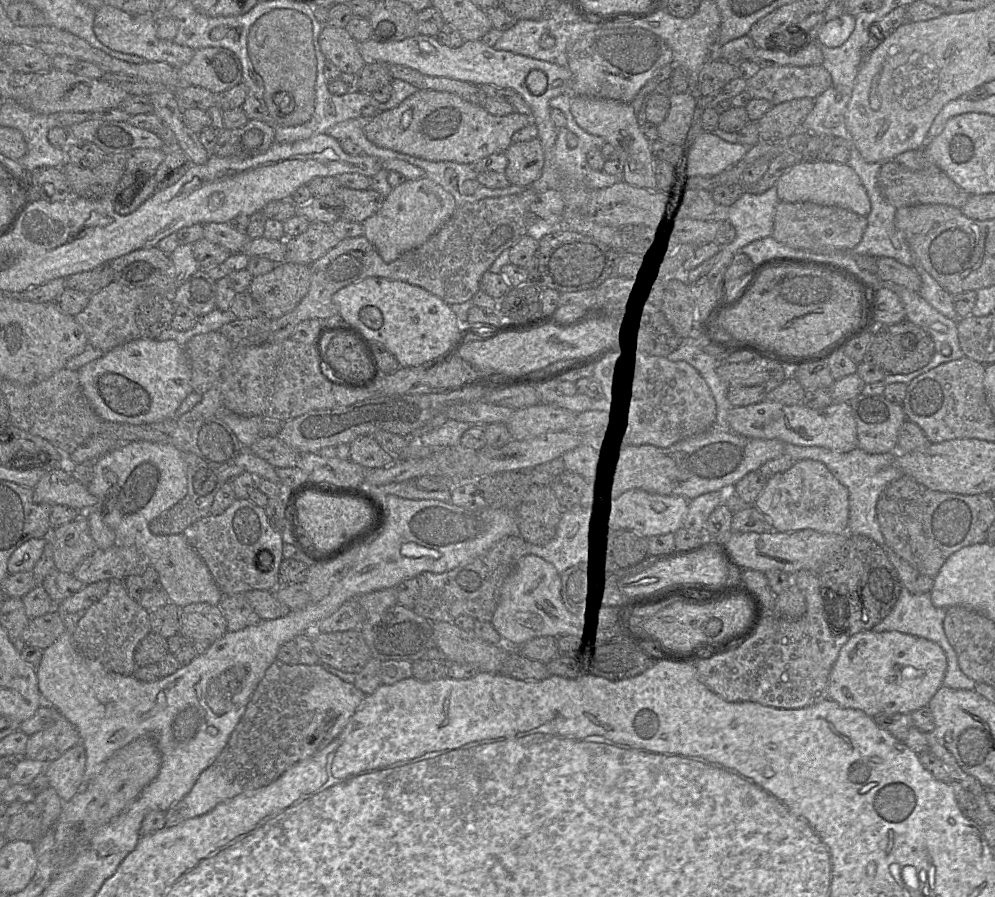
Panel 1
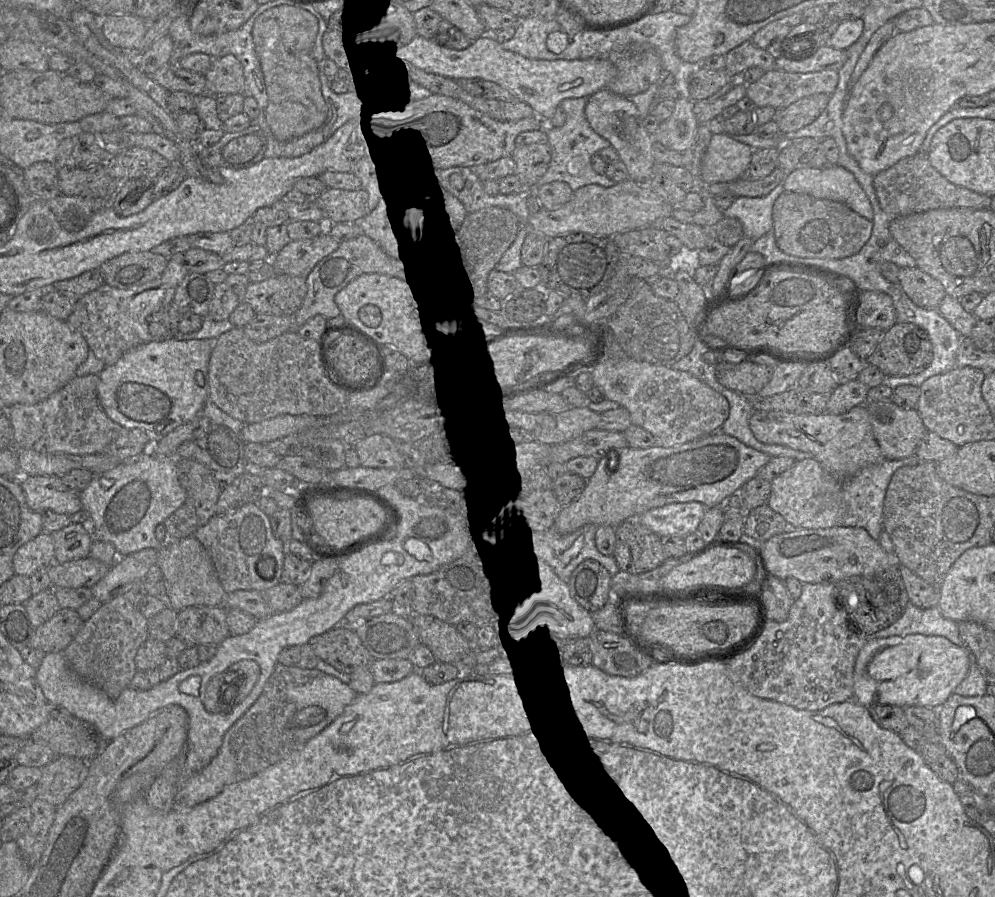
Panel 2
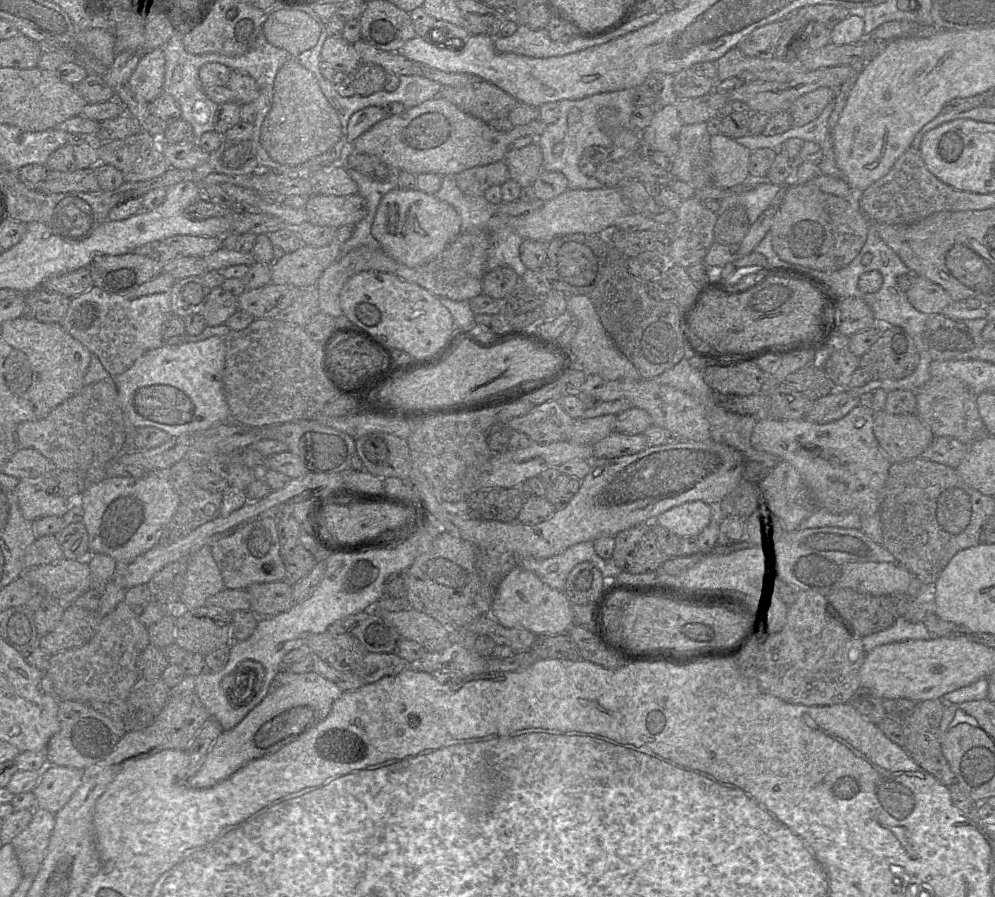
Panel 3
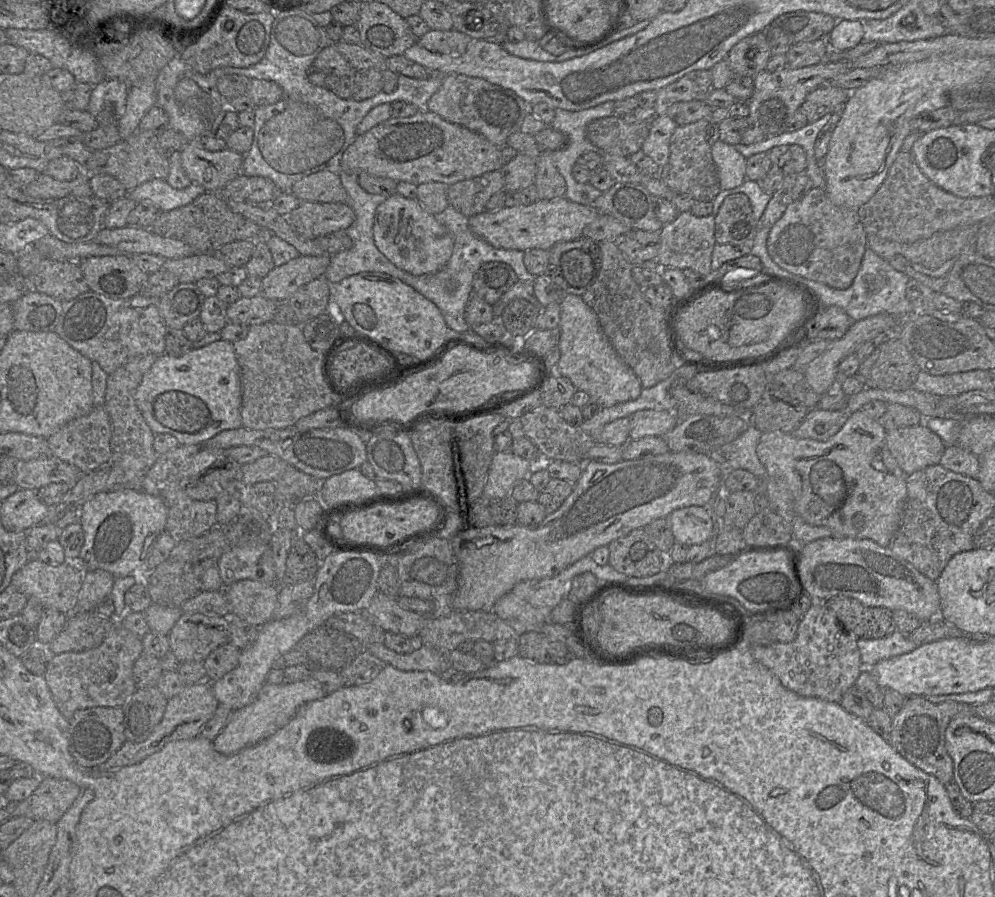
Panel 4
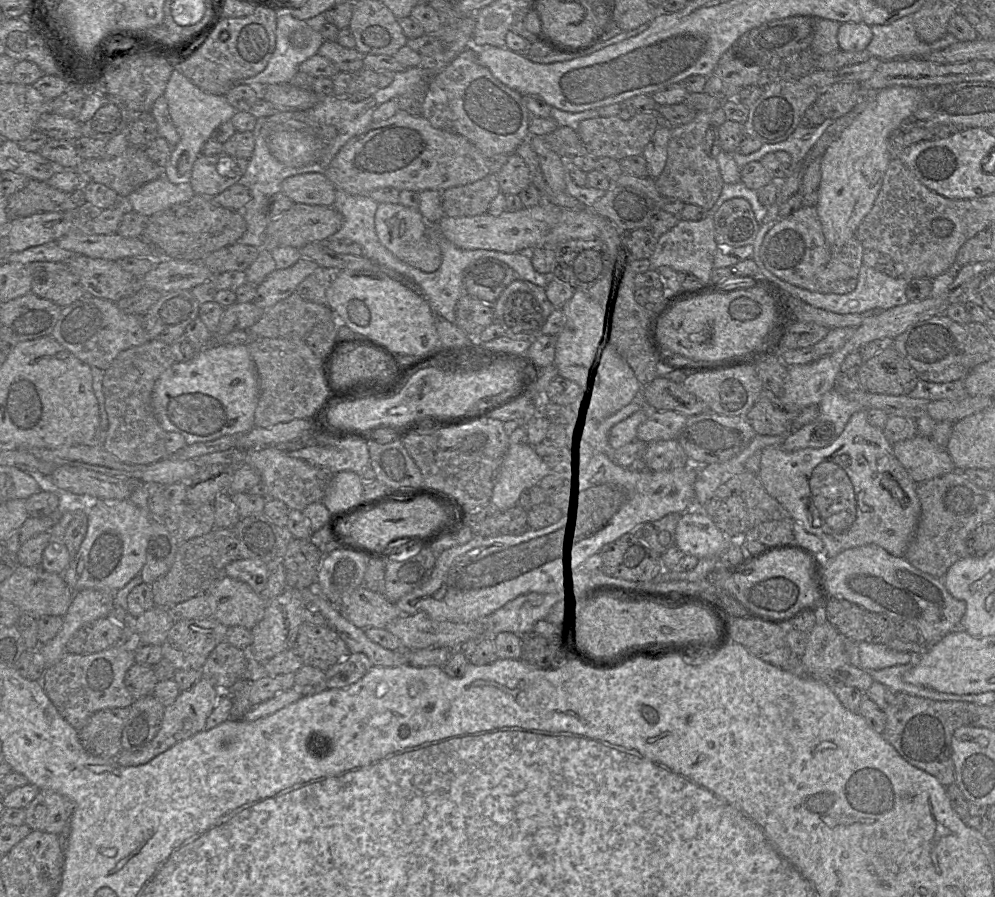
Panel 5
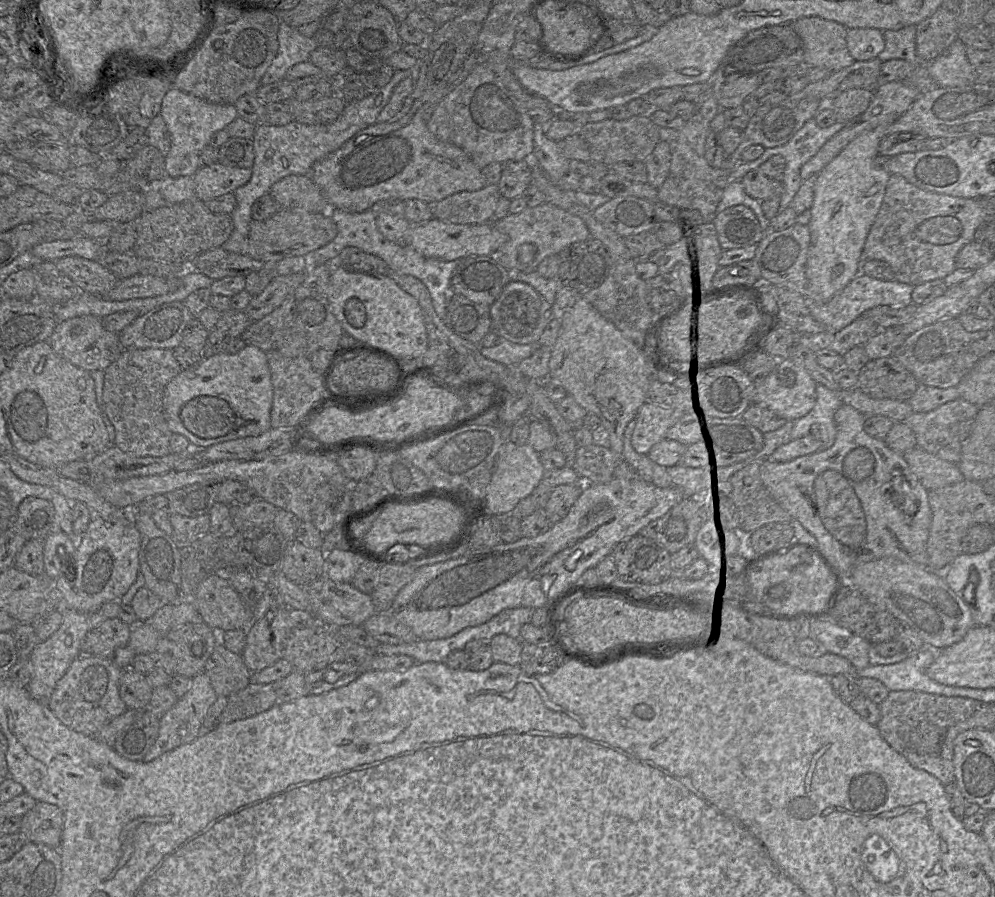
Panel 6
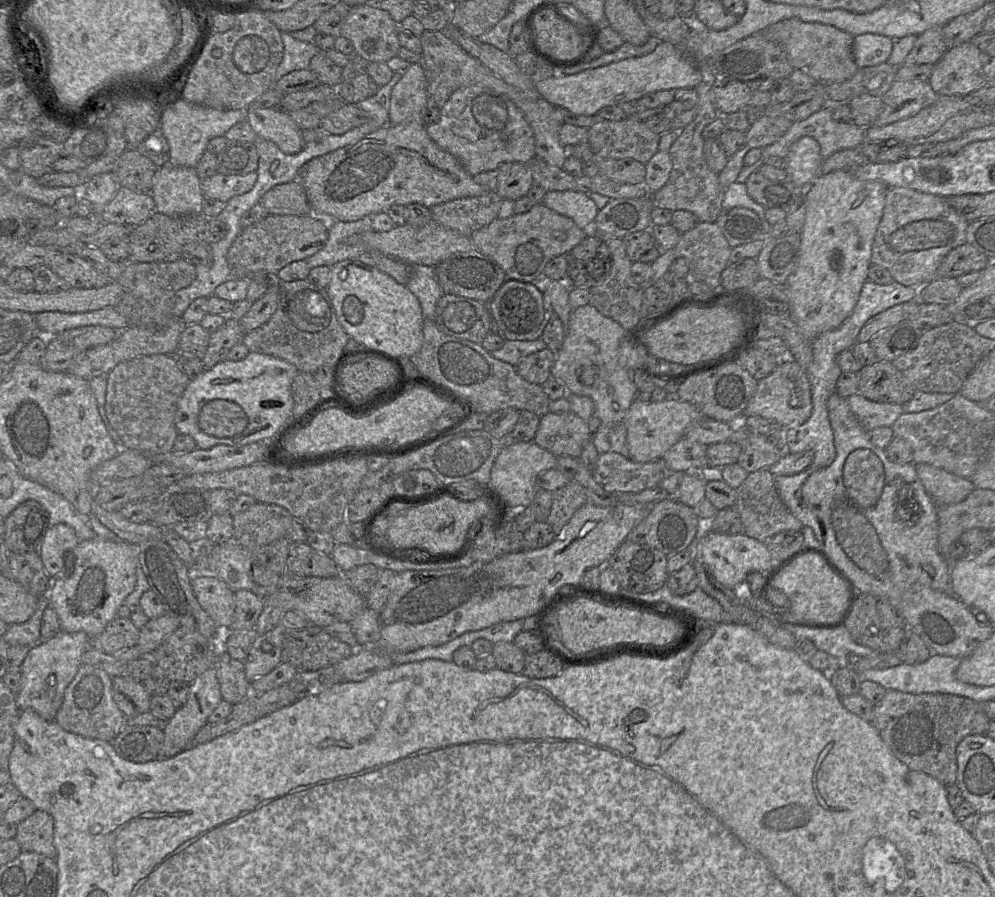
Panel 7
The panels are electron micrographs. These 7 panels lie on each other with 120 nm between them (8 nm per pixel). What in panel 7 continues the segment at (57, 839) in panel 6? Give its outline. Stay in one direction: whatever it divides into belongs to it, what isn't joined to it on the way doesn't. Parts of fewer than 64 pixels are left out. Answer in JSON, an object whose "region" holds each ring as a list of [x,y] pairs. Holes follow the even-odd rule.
{"region":[[[36,809],[17,825],[15,839],[22,851],[36,852],[56,860],[54,819],[46,811]]]}

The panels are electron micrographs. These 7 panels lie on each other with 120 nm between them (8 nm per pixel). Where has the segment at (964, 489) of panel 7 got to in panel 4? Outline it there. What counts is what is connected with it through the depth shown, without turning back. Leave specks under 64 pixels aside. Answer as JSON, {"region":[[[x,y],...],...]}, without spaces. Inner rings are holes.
{"region":[[[923,423],[886,431],[886,443],[907,475],[939,464],[946,448],[942,439]]]}

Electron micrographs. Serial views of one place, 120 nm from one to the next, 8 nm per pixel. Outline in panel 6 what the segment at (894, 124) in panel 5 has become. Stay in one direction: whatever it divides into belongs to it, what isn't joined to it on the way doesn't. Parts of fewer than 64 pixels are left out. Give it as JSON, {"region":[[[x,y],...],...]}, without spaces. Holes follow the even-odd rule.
{"region":[[[880,125],[853,139],[816,177],[808,223],[811,245],[806,262],[807,287],[802,294],[809,302],[830,300],[859,273],[866,238],[881,208],[890,177],[876,163],[879,143],[888,126]]]}

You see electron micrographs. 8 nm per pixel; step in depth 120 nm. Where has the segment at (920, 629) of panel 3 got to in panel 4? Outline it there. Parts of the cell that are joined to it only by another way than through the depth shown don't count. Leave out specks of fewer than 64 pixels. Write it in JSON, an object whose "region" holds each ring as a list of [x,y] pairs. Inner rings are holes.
{"region":[[[898,630],[881,639],[858,639],[857,644],[863,669],[871,668],[882,660],[907,654],[918,647]]]}

